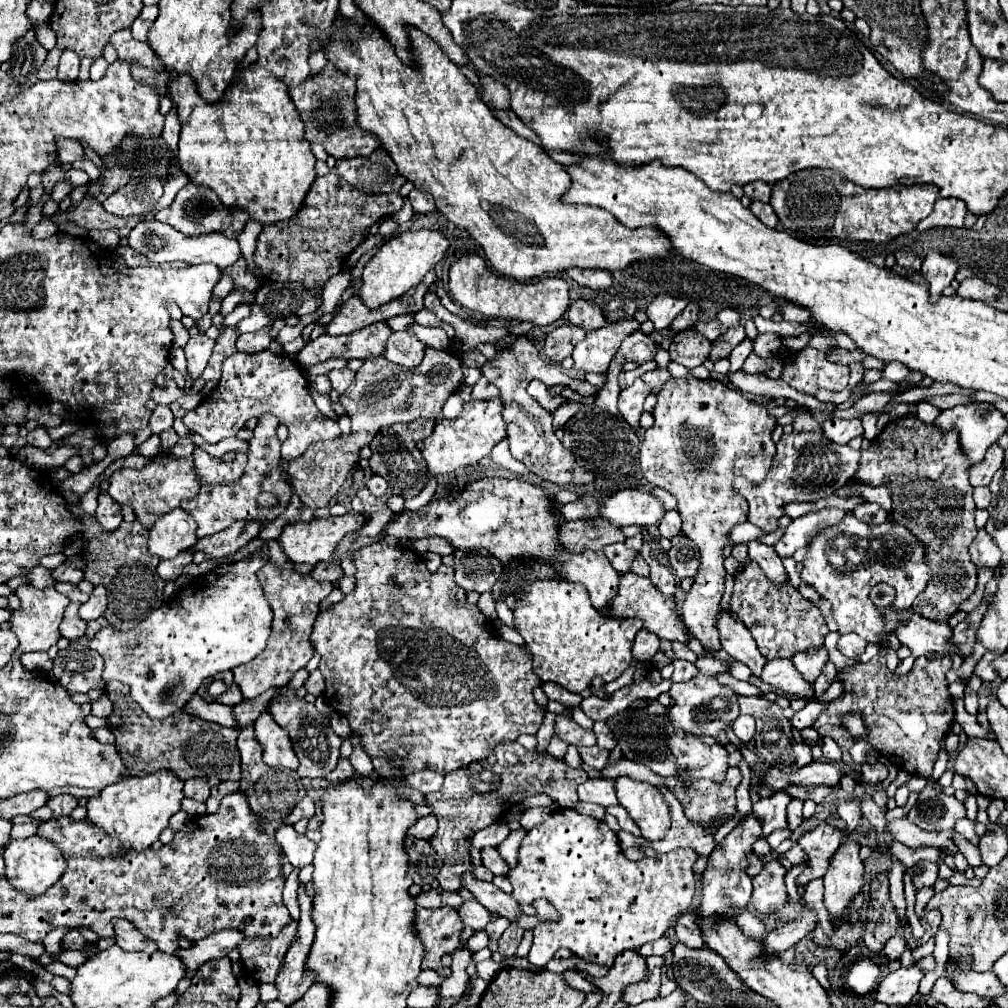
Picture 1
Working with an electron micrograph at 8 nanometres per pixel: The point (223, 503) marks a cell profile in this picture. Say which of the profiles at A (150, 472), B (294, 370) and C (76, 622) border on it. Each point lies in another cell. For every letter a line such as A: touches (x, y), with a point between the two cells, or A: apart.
A: touches (192, 497)
B: touches (272, 414)
C: apart

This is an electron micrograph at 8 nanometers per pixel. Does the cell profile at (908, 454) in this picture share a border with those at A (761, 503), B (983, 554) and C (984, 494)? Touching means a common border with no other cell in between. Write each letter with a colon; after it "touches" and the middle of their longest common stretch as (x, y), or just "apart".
A: touches (858, 464)
B: touches (969, 552)
C: touches (973, 498)

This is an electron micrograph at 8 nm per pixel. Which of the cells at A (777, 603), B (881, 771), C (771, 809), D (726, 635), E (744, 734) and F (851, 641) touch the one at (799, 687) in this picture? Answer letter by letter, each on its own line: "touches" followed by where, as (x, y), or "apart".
A: touches (778, 659)
B: apart
C: apart
D: touches (762, 667)
E: apart
F: apart

